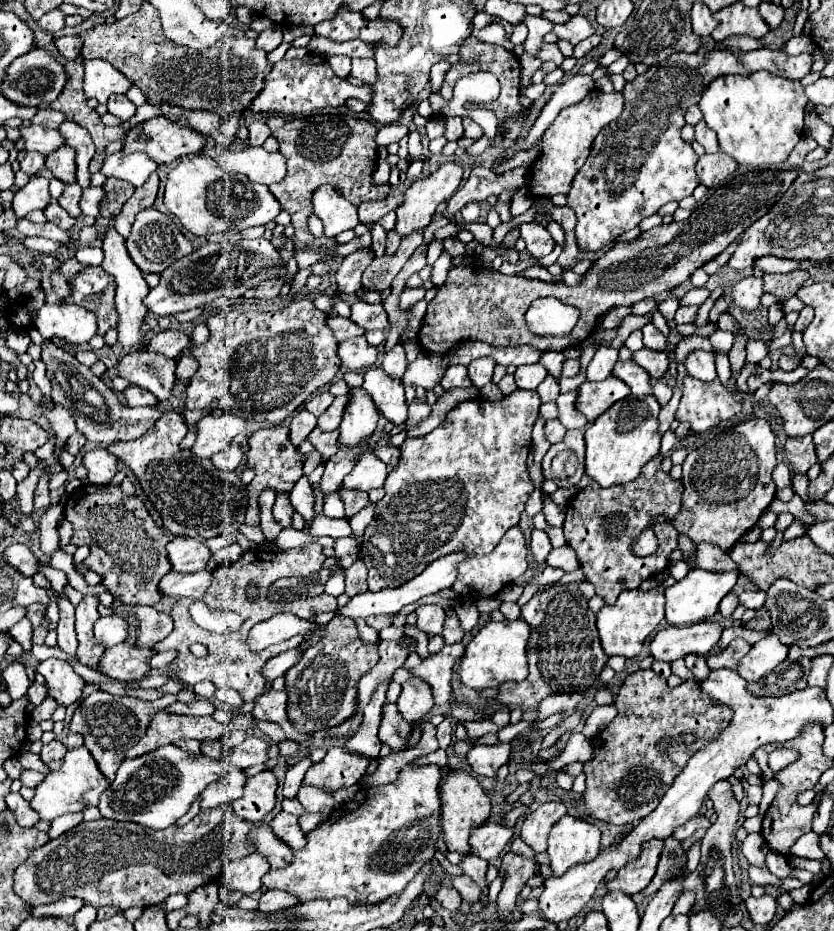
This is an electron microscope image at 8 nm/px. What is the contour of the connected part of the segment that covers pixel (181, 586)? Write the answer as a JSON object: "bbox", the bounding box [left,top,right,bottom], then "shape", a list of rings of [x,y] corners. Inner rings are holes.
{"bbox":[160,569,214,599],"shape":[[[202,569],[196,573],[168,573],[160,581],[160,591],[166,597],[192,597],[202,599],[206,589],[212,585],[214,569]]]}

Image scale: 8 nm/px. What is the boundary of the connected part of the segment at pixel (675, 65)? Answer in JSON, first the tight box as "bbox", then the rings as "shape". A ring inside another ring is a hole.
{"bbox":[568,49,812,251],"shape":[[[716,49],[708,51],[704,55],[700,53],[674,53],[664,63],[652,65],[644,75],[638,75],[634,81],[626,83],[622,95],[626,99],[624,111],[620,119],[612,121],[600,135],[596,137],[592,151],[584,163],[584,167],[576,173],[572,181],[572,189],[568,193],[568,205],[576,211],[578,223],[576,223],[576,237],[580,251],[600,251],[606,249],[610,243],[614,243],[616,237],[622,233],[634,229],[642,219],[658,213],[658,209],[668,201],[682,201],[684,197],[692,195],[692,191],[698,187],[700,179],[694,171],[694,165],[698,161],[698,155],[686,143],[680,135],[682,127],[686,125],[684,113],[688,109],[688,103],[698,103],[704,89],[712,79],[718,75],[730,75],[740,73],[748,75],[752,71],[766,69],[778,77],[786,79],[802,79],[812,71],[812,53],[802,55],[786,55],[784,51],[772,51],[772,49],[756,49],[748,53],[734,53],[728,49]]]}

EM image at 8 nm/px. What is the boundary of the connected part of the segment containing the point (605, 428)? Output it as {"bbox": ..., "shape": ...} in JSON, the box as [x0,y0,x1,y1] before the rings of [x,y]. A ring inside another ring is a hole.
{"bbox":[586,395,662,487],"shape":[[[654,395],[644,399],[616,401],[586,429],[586,475],[602,487],[628,483],[640,475],[644,463],[660,451],[662,435],[658,433],[658,411],[660,405]]]}

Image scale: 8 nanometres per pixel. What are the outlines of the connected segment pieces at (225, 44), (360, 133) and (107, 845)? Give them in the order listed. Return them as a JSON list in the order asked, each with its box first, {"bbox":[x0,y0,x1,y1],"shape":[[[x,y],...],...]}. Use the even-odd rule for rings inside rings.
[{"bbox":[80,1,272,121],"shape":[[[146,1],[136,13],[116,21],[114,25],[104,23],[82,31],[80,37],[84,39],[80,53],[82,59],[104,59],[112,63],[146,95],[148,103],[166,103],[190,111],[214,111],[224,121],[234,111],[248,111],[252,99],[256,99],[264,87],[264,77],[272,69],[266,51],[260,51],[256,41],[248,39],[240,29],[232,29],[232,35],[222,37],[202,51],[192,51],[184,45],[172,43],[162,33],[156,7]]]},{"bbox":[268,115,388,245],"shape":[[[314,115],[304,119],[270,117],[268,125],[272,129],[272,135],[280,143],[280,153],[288,163],[286,177],[280,183],[268,185],[268,189],[280,201],[282,209],[290,213],[292,225],[296,229],[294,237],[300,243],[310,245],[314,241],[312,233],[308,231],[306,219],[312,215],[312,195],[320,185],[334,185],[352,205],[388,195],[388,185],[376,185],[372,181],[378,159],[378,145],[374,141],[378,127],[368,119],[350,115]]]},{"bbox":[14,803,254,909],"shape":[[[230,803],[208,811],[202,809],[190,823],[182,827],[172,825],[162,831],[112,819],[98,819],[92,823],[82,821],[72,831],[68,831],[68,835],[58,835],[56,839],[50,839],[46,845],[32,851],[24,863],[20,863],[14,873],[14,891],[32,907],[48,905],[68,895],[80,897],[96,909],[104,905],[116,905],[120,909],[158,905],[170,893],[188,895],[196,887],[220,879],[220,871],[224,871],[228,861],[242,859],[254,853],[252,839],[248,839],[248,831],[252,831],[252,825],[244,819],[238,819]]]}]

